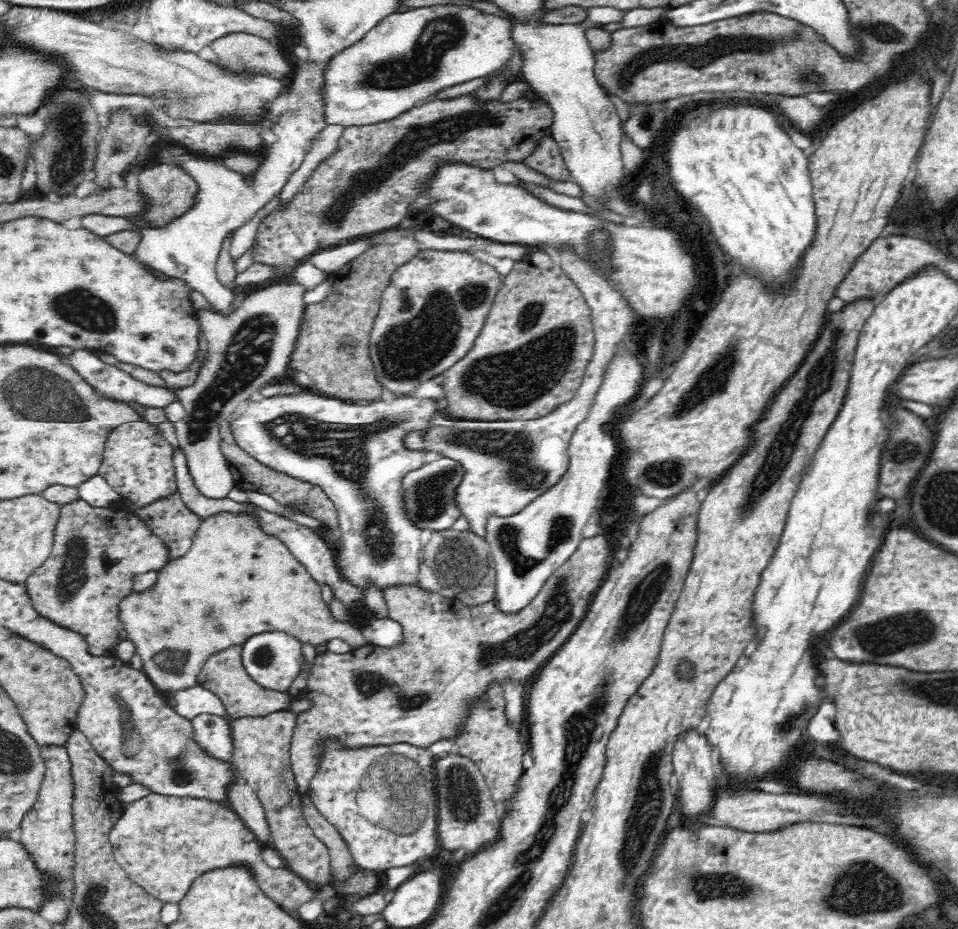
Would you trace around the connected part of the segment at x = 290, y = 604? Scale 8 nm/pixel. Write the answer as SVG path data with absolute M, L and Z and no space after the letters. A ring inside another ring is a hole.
M218 514L206 518L190 550L158 570L156 582L150 588L142 592L132 590L128 596L120 598L118 618L128 632L128 640L138 648L136 652L144 662L144 674L162 694L196 686L208 658L230 646L242 646L256 634L282 632L302 642L302 646L312 644L314 648L328 642L344 642L356 650L368 644L358 626L354 628L350 622L334 620L322 598L322 586L294 558L290 548L276 536L262 532L256 518L246 514Z

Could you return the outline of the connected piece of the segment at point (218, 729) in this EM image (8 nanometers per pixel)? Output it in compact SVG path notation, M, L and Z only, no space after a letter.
M200 714L192 720L192 738L208 756L222 762L230 762L234 754L234 738L232 726L226 718Z

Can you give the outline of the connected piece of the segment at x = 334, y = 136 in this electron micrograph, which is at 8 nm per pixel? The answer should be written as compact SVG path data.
M326 126L318 138L314 140L314 146L310 150L310 154L306 156L306 160L302 162L300 170L292 174L292 178L288 180L288 184L282 188L282 202L280 204L288 204L294 196L296 190L300 190L300 186L304 186L306 178L312 174L312 170L316 170L316 166L328 158L328 154L332 154L332 150L338 146L340 138L344 136L344 128L342 126Z

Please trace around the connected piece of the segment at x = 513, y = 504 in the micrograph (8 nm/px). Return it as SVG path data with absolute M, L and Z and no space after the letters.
M562 248L552 252L564 272L572 274L574 284L582 290L586 302L592 308L592 322L596 334L594 358L586 368L584 382L572 402L564 402L552 414L536 420L506 420L506 422L470 422L470 420L452 420L452 424L436 424L436 418L430 420L426 430L410 430L402 436L402 446L410 452L436 452L444 458L456 460L464 468L464 476L454 488L454 506L468 520L470 530L486 540L488 518L506 518L514 516L532 504L540 494L550 490L570 466L570 440L580 424L588 420L590 408L596 394L604 386L604 376L608 374L612 362L618 358L620 350L634 340L632 322L634 310L630 302L620 296L600 274L596 274L572 248Z

